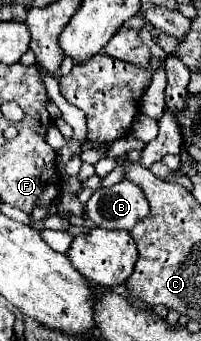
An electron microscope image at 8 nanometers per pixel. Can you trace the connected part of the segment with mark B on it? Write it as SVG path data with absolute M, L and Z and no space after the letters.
M124 179L108 189L98 189L86 203L88 217L104 229L132 229L150 211L150 203L140 187Z

